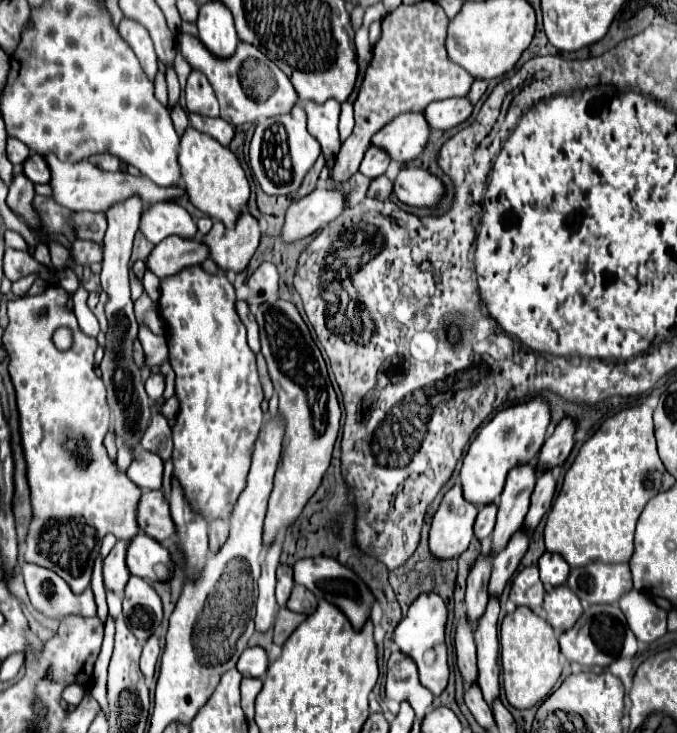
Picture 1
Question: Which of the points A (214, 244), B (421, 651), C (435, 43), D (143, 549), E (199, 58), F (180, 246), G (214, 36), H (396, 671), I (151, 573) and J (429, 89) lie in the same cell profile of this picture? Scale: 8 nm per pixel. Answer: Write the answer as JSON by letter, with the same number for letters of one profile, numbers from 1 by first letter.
{"A":1,"B":2,"C":3,"D":4,"E":5,"F":6,"G":7,"H":8,"I":4,"J":3}

